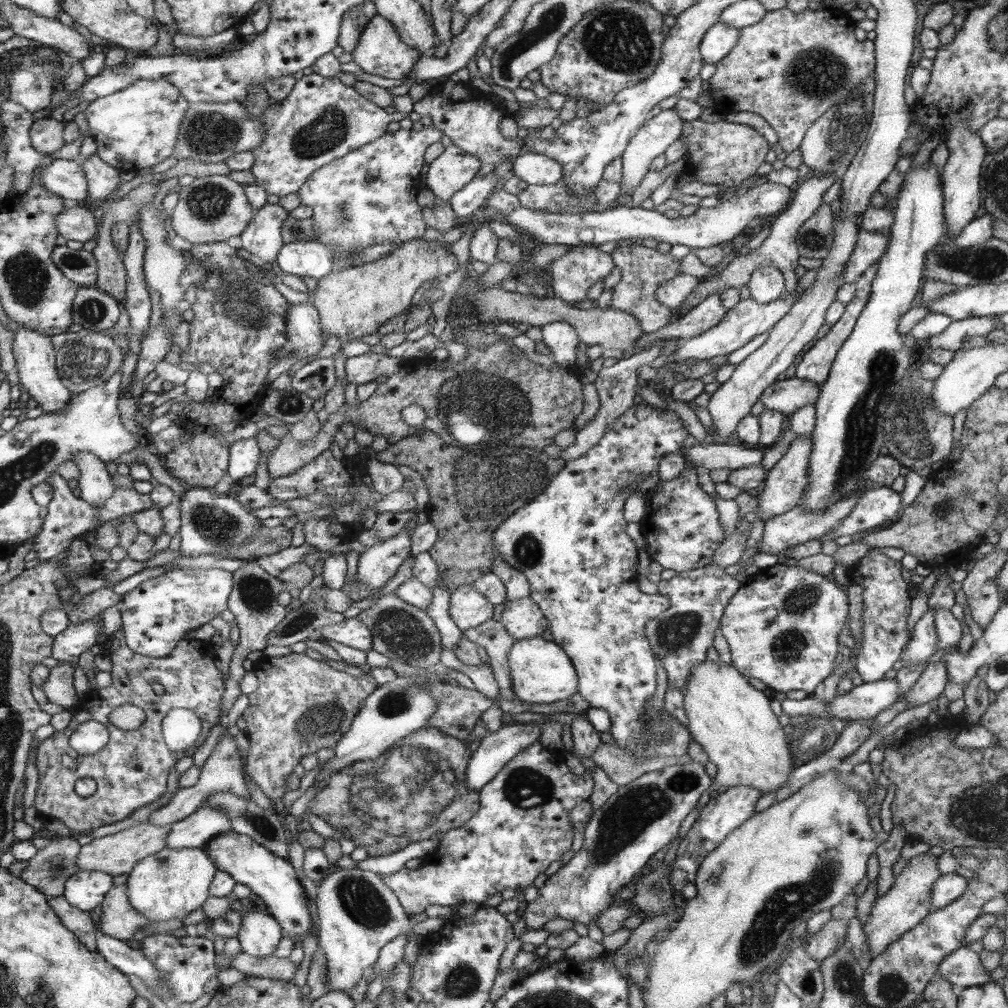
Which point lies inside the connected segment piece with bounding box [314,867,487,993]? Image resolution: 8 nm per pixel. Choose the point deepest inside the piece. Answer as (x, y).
(357, 913)

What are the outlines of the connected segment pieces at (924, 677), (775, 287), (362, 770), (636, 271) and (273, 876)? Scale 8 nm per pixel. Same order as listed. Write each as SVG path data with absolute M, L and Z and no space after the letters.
M938 657L931 658L929 665L904 696L908 701L908 709L937 700L948 680L945 662Z
M765 266L753 272L747 285L755 301L773 303L785 293L785 276L777 268Z
M426 726L394 743L376 760L350 763L330 774L328 785L316 792L308 803L307 811L329 822L335 830L343 828L352 837L354 845L365 848L369 856L392 854L412 842L430 840L431 836L438 836L439 832L459 829L481 807L480 792L470 792L466 784L466 771L471 759L466 743L434 727Z
M621 243L613 253L613 260L622 271L622 279L611 289L610 306L621 309L637 317L641 323L644 334L660 331L662 327L668 326L674 318L680 316L680 311L668 308L656 300L657 288L665 281L674 278L679 273L680 260L673 258L669 252L662 253L656 248L642 245L630 245Z
M233 830L228 831L225 835L218 836L217 839L210 840L210 843L204 847L205 851L213 859L213 863L217 865L217 870L222 870L234 877L234 880L238 883L245 884L248 888L253 890L253 894L259 896L264 901L264 904L268 906L268 912L272 915L284 929L284 937L296 939L299 935L302 935L302 941L308 934L308 930L312 928L312 920L310 920L310 908L308 908L308 900L304 896L304 890L296 878L296 872L292 868L292 863L288 862L288 859L280 858L277 853L273 853L269 848L264 845L258 844L250 836L244 836L239 832Z

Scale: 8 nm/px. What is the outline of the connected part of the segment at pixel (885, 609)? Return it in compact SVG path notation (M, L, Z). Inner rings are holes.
M876 548L868 552L848 570L848 578L852 584L862 586L862 635L861 647L855 660L855 670L863 682L876 682L886 676L888 670L900 658L906 642L906 616L910 612L910 592L908 582L902 578L900 562L888 558Z

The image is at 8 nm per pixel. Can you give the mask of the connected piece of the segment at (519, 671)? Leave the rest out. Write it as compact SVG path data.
M542 637L514 642L509 652L516 699L534 704L552 704L580 692L580 677L571 657L557 642Z

